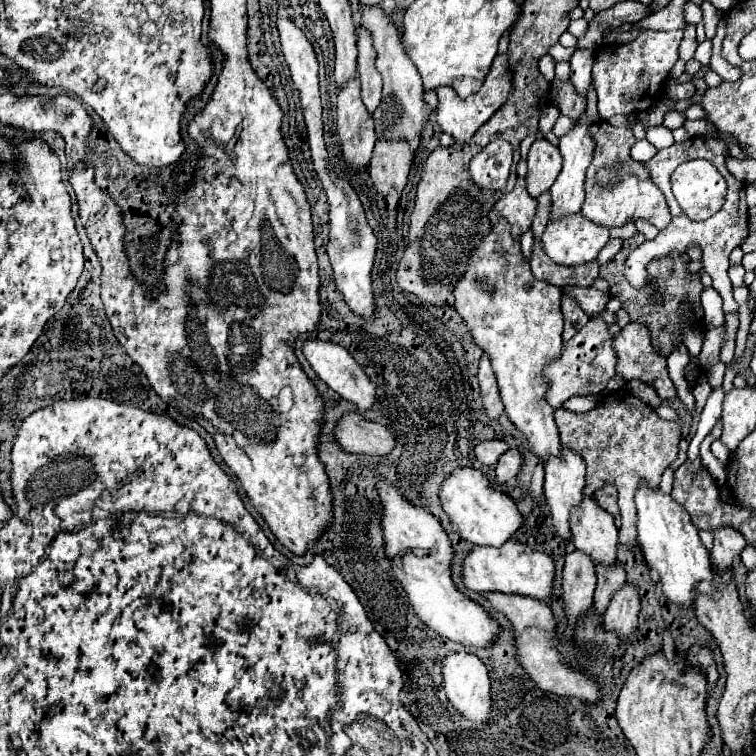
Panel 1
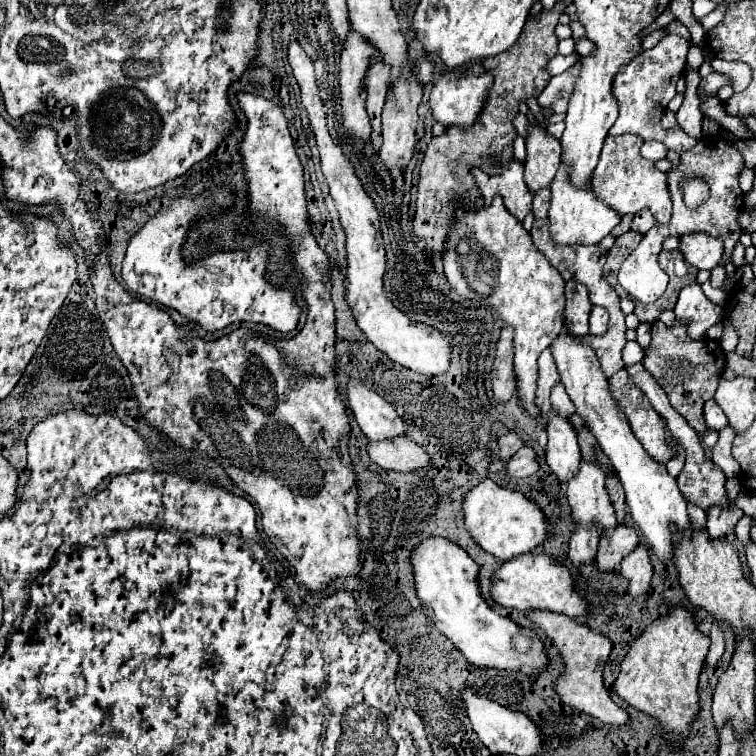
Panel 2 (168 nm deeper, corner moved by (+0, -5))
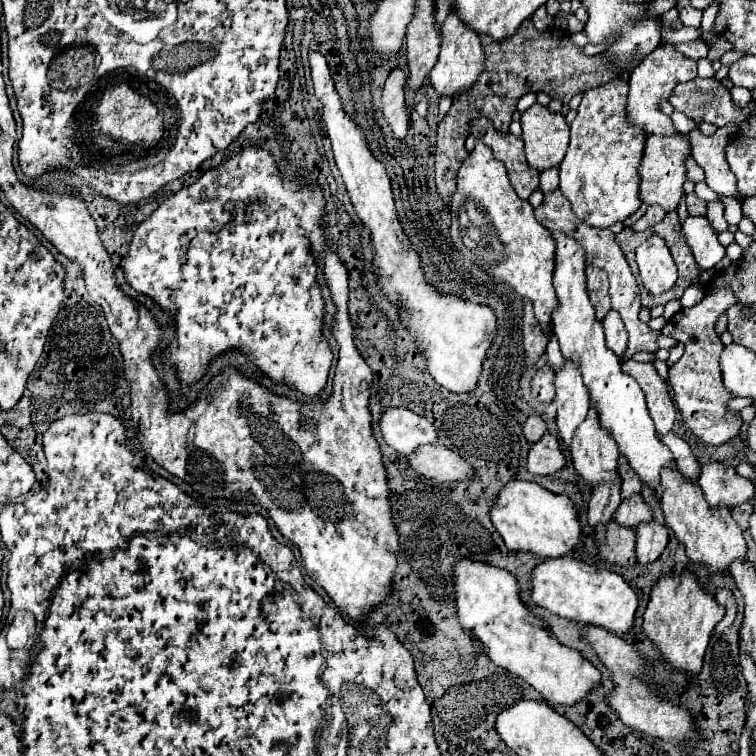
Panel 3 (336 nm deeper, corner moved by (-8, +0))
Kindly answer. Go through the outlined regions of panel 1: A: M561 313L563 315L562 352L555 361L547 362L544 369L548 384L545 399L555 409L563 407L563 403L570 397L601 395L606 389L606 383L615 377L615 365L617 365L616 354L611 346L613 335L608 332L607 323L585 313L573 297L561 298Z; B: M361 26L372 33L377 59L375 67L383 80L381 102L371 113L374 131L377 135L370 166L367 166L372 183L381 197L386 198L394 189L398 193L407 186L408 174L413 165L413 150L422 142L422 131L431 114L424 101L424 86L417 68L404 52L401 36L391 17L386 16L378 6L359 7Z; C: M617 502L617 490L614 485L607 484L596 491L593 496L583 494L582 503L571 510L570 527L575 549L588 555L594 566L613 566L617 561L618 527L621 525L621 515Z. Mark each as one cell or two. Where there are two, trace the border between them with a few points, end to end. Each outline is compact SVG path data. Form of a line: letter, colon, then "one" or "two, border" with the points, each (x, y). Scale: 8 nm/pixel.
A: two, border (591, 317), (586, 324), (563, 342)
B: two, border (377, 136), (381, 135), (390, 141), (404, 140), (412, 150)
C: two, border (593, 496), (592, 499), (613, 518), (613, 522), (617, 527)

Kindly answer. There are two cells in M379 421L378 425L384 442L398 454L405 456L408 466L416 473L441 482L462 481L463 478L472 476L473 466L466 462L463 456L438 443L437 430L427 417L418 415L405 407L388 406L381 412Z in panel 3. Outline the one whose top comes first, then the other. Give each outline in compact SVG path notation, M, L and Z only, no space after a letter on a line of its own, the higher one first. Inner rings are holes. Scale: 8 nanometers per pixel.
M388 406L379 421L384 442L402 456L410 455L419 445L438 443L434 424L408 408Z
M439 443L419 445L406 458L413 471L441 482L462 481L473 474L473 466L463 456Z

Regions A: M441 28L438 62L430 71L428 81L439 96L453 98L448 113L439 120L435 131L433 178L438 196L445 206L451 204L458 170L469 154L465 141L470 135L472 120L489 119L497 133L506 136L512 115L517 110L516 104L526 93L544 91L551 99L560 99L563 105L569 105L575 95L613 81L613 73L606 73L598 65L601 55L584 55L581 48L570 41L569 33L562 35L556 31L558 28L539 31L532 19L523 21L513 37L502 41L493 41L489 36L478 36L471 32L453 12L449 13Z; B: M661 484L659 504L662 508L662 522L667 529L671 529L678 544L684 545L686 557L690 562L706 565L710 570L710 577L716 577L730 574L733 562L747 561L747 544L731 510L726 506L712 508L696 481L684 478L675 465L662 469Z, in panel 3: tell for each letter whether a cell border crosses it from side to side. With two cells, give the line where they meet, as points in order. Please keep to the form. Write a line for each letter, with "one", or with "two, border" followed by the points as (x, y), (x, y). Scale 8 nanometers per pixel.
A: two, border (480, 36), (484, 67), (474, 84), (453, 98)
B: one

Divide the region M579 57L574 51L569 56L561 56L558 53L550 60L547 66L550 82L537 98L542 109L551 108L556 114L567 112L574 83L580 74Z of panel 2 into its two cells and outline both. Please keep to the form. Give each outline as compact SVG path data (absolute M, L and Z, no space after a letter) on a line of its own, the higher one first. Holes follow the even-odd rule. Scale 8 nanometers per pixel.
M576 51L572 52L569 56L561 56L560 53L556 54L552 60L550 60L547 68L551 77L563 74L569 68L572 68L579 61L579 55Z
M578 61L572 68L566 70L563 74L551 77L548 86L544 88L538 96L539 106L543 108L551 108L553 113L566 113L568 109L568 101L572 95L574 83L578 80L580 74L580 62Z

